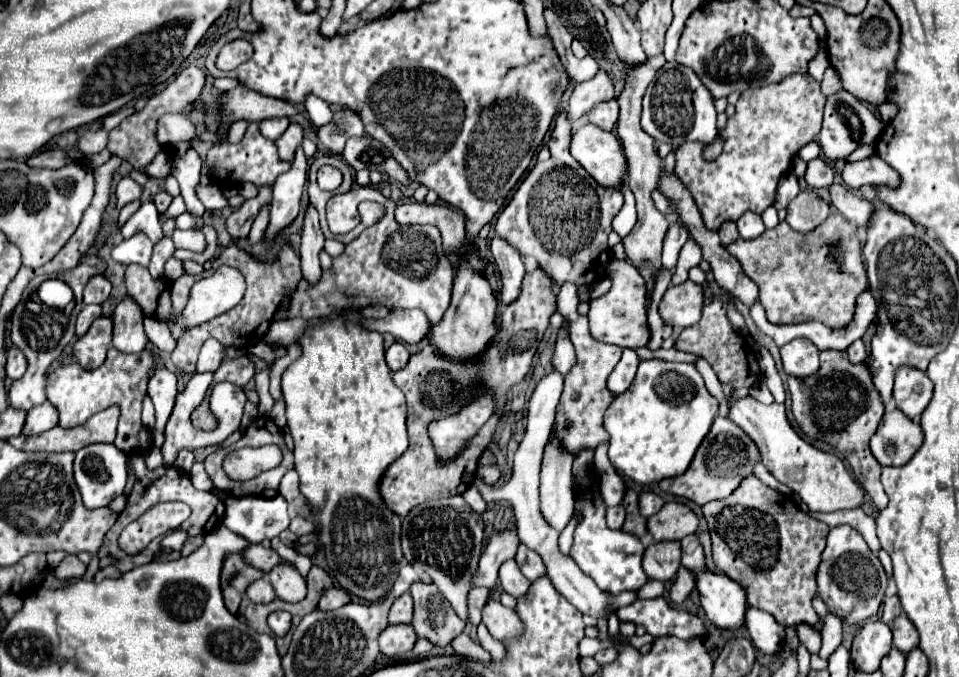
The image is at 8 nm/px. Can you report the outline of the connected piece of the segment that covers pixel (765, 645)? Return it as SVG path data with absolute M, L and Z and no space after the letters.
M748 608L744 614L744 626L752 638L752 642L766 654L776 654L784 640L784 628L772 618L772 614Z

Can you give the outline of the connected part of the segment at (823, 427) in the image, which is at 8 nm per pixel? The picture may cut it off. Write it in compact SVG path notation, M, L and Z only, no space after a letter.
M820 352L820 370L806 378L788 376L788 390L792 396L792 412L802 432L812 438L836 448L850 464L856 480L872 496L878 510L888 506L888 496L880 484L882 466L870 452L870 436L876 432L884 404L878 390L872 384L872 374L866 362L854 364L846 352Z

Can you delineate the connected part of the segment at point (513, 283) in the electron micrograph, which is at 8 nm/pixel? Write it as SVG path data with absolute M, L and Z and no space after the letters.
M498 234L490 242L492 258L498 266L500 278L502 278L502 304L514 302L516 294L520 294L522 278L524 278L524 264L514 246L510 246L504 238Z

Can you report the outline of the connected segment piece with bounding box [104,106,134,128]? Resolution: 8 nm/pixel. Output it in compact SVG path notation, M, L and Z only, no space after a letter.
M126 106L126 108L122 108L122 110L118 110L118 112L114 112L114 114L110 114L110 116L106 116L104 118L104 126L106 128L114 128L114 126L118 126L126 116L130 116L134 110L130 108L130 106Z

